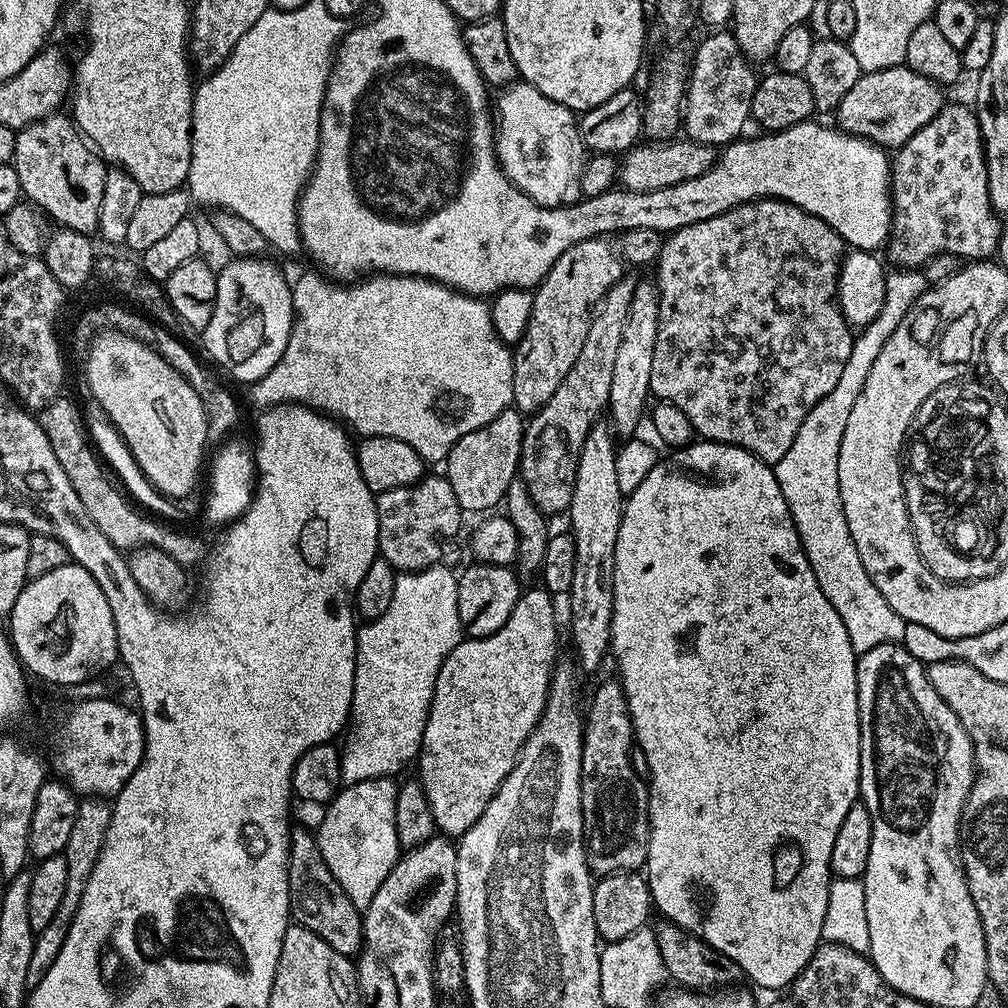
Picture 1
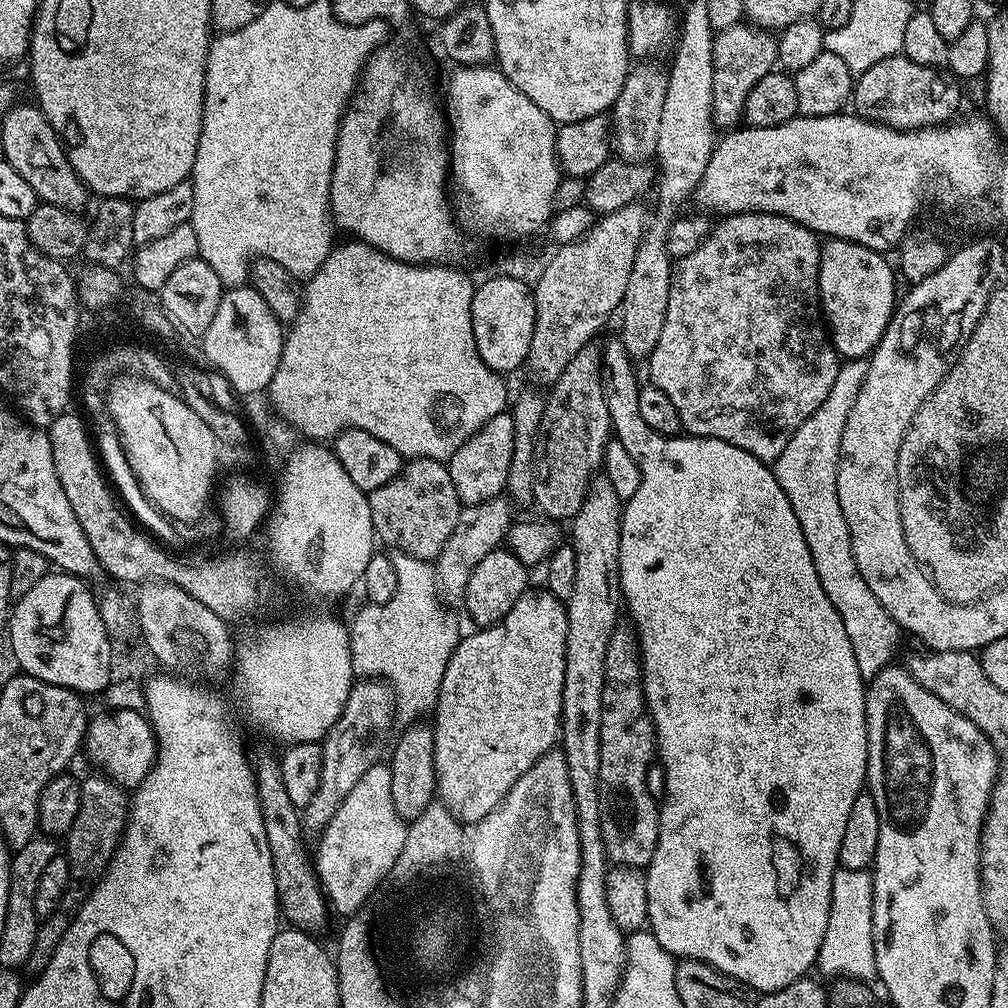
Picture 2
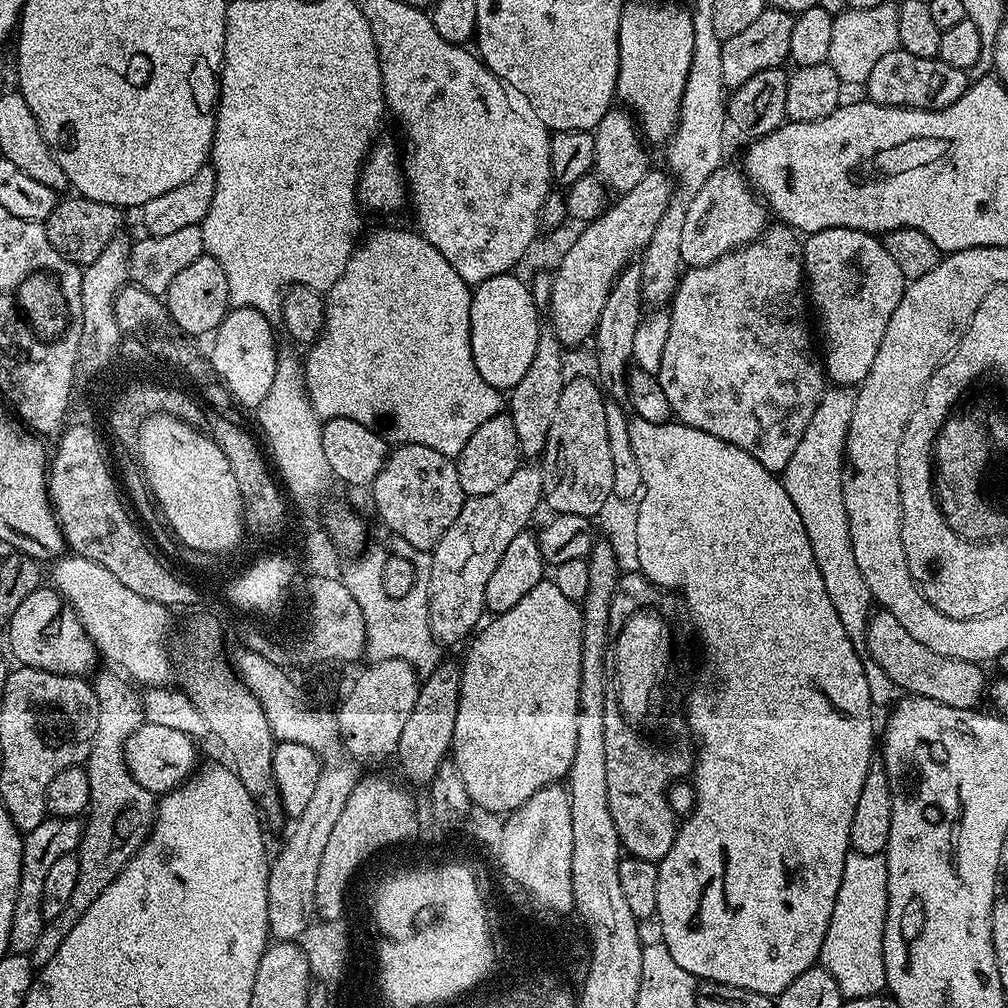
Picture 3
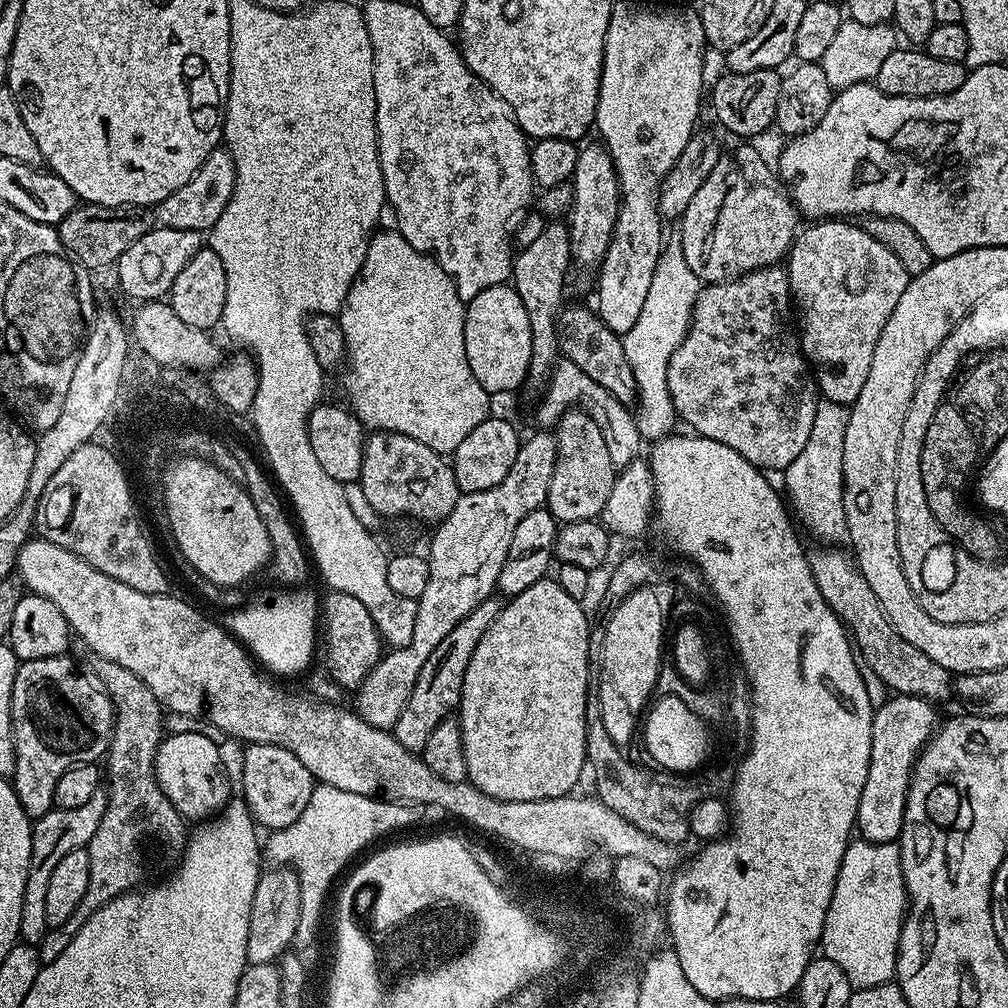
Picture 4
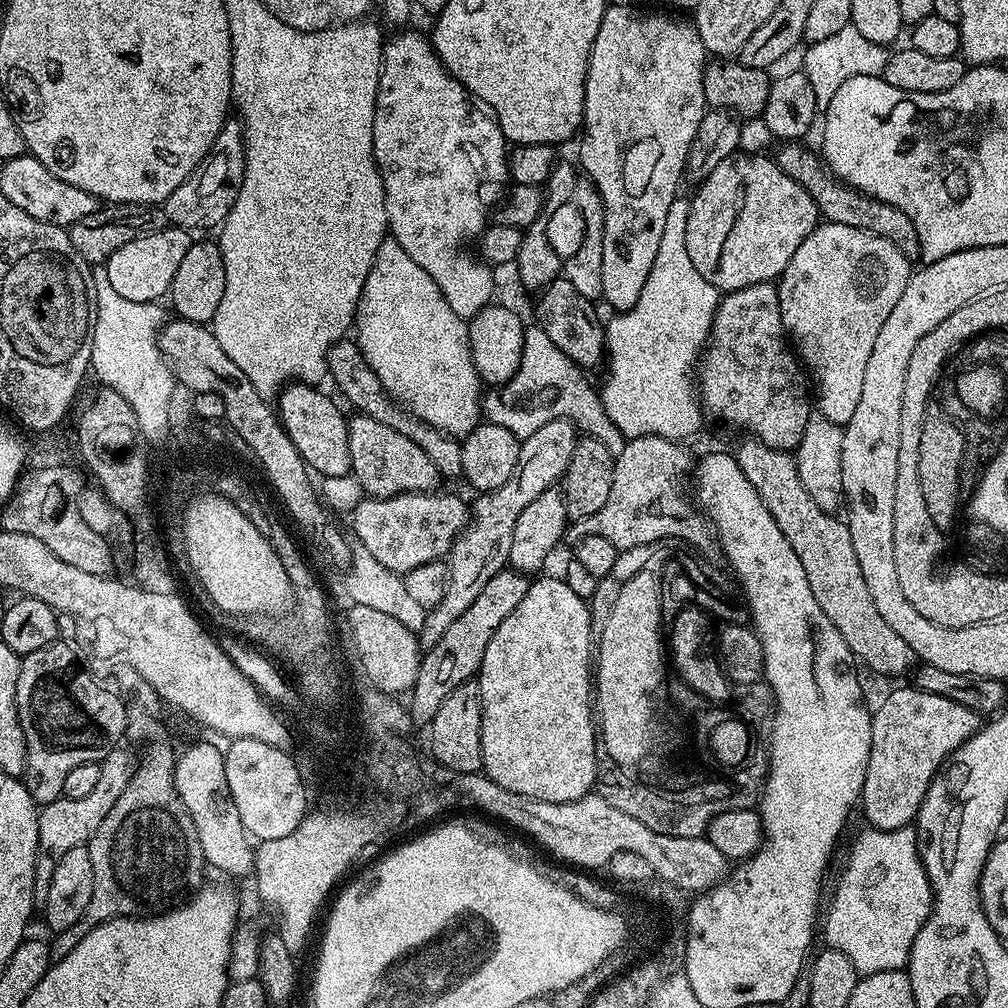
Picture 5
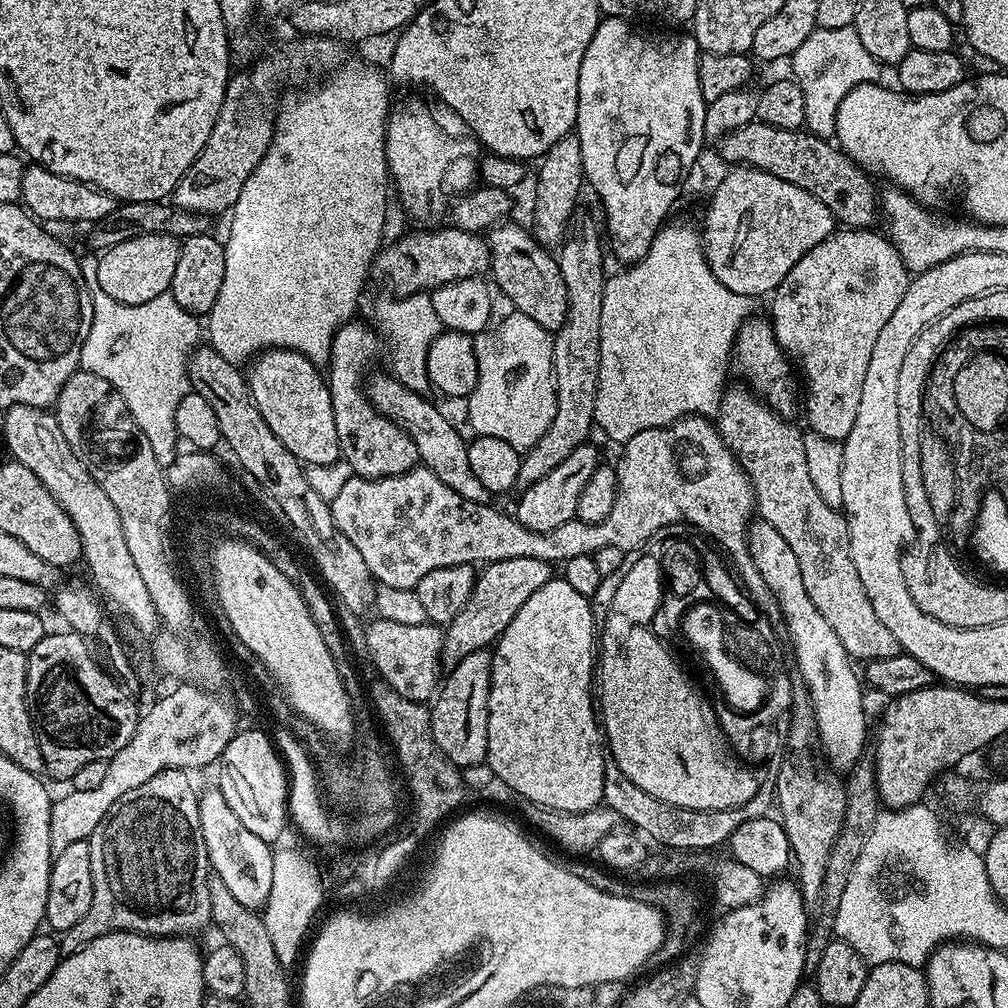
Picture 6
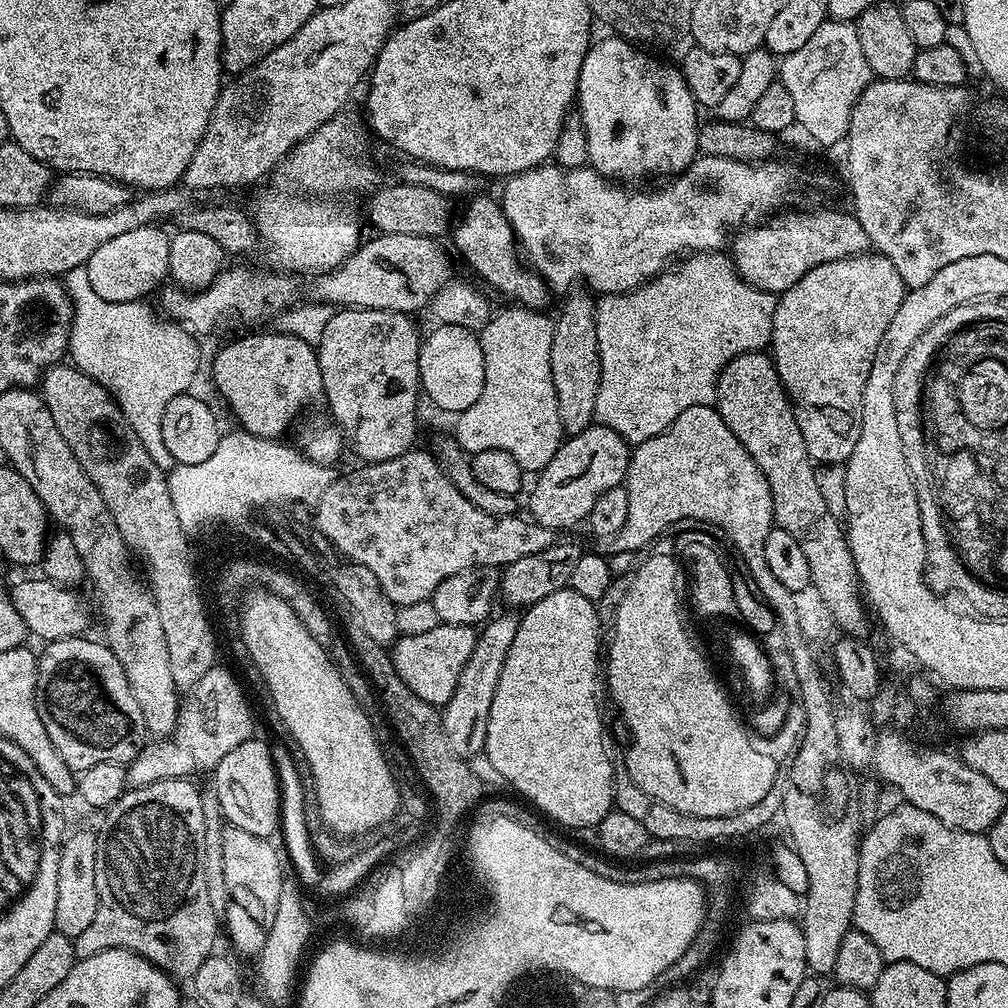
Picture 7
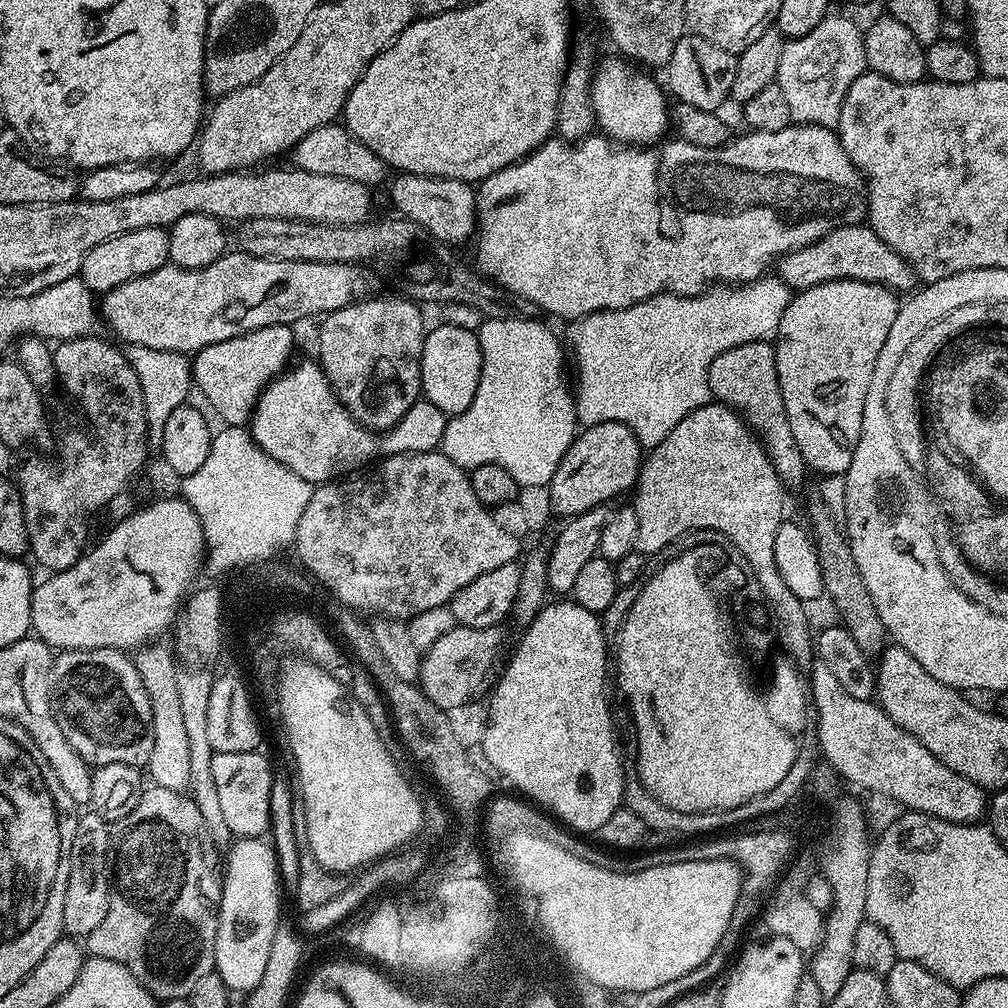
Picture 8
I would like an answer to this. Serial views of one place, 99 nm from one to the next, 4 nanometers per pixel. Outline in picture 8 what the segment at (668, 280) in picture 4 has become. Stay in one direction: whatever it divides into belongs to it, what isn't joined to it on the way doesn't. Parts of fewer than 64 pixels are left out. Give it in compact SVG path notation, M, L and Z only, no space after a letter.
M765 274L759 280L750 280L739 286L709 287L699 296L661 294L651 296L649 300L643 300L629 308L608 308L605 312L592 312L589 316L581 316L579 320L567 325L568 340L572 344L576 344L576 364L580 367L580 389L577 387L574 392L577 417L585 425L601 424L611 420L622 422L626 426L630 426L630 430L638 438L641 449L656 448L658 442L662 442L662 438L666 438L666 434L670 434L670 430L674 430L674 426L678 426L678 422L682 422L682 418L686 418L686 414L698 410L703 404L709 403L713 399L708 375L710 374L710 362L714 362L714 358L718 354L722 354L734 346L742 346L746 342L775 341L778 334L778 322L782 322L782 314L786 314L786 306L790 306L793 295L793 289L789 288L779 275Z

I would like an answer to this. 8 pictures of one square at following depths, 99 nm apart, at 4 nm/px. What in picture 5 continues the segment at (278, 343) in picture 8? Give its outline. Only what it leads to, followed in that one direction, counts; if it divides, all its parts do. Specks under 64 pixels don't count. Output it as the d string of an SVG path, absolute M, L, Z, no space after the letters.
M293 382L279 393L278 419L284 425L290 442L298 450L305 464L317 477L346 475L352 471L348 420L340 408L328 396L320 393L319 387Z

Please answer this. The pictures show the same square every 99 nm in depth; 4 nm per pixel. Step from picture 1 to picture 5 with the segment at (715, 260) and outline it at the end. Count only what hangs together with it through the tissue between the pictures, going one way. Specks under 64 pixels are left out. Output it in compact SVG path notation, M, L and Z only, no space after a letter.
M775 283L755 284L746 286L737 292L729 292L721 295L720 304L714 314L712 333L708 335L708 347L702 353L702 359L698 364L698 395L705 413L708 412L720 424L729 424L732 428L741 428L749 437L761 440L766 446L777 448L783 452L792 452L802 442L802 434L806 434L806 422L814 414L814 400L810 395L810 380L802 367L785 331L782 322L782 310L780 309L780 293Z

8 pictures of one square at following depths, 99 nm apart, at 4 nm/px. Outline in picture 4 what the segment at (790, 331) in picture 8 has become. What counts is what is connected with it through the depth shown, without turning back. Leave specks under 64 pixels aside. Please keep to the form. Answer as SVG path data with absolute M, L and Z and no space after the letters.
M825 218L819 222L809 223L809 225L808 229L805 227L792 241L791 249L786 257L786 271L792 287L792 299L798 309L798 324L802 329L800 347L804 349L804 356L808 359L815 375L819 395L830 402L851 406L858 398L858 394L862 394L862 386L870 374L870 362L874 359L874 346L878 346L878 337L882 335L882 329L885 328L886 321L890 319L890 314L894 314L894 306L898 306L898 298L902 298L902 290L906 290L910 277L908 271L902 266L902 262L898 262L898 258L894 258L894 254L890 254L890 250L886 250L882 242L870 238L870 234L866 234L866 230L859 223L849 222L844 218Z

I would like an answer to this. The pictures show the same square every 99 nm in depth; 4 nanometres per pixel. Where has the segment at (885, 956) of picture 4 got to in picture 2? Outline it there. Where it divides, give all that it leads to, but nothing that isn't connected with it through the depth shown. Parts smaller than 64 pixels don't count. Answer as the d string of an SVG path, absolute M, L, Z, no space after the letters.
M837 867L832 879L830 914L826 922L826 934L822 934L822 946L815 967L821 968L831 978L843 978L857 982L875 981L876 955L874 946L874 882L869 869L850 870Z

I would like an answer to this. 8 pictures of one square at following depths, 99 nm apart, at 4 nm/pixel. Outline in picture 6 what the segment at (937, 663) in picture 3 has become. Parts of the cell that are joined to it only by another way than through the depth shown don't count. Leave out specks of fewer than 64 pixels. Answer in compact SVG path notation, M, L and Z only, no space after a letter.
M729 387L725 391L714 423L726 446L736 455L736 461L750 478L756 495L756 512L759 519L770 522L770 526L774 526L774 530L778 530L778 534L782 534L782 539L790 545L794 558L798 558L802 583L806 586L810 602L814 602L818 614L822 614L822 618L830 622L830 630L838 634L838 642L842 642L846 654L851 656L853 661L867 662L901 655L894 634L890 634L890 630L886 630L886 625L878 619L878 614L874 614L874 606L866 595L866 589L862 587L862 578L858 578L854 558L850 558L850 534L843 511L825 502L822 494L818 494L814 481L810 479L810 469L806 466L805 433L799 432L791 424L791 419L781 416L769 404L764 403L751 387L740 387L744 388Z

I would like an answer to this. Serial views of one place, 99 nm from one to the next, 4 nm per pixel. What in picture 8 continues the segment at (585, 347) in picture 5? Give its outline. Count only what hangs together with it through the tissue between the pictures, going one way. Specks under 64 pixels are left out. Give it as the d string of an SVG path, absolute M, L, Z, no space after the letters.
M405 172L393 175L387 188L393 206L400 211L397 213L414 222L427 235L443 240L449 246L473 239L478 228L478 192L469 181Z

